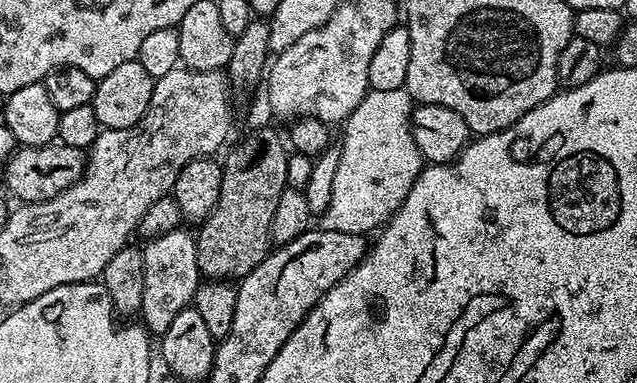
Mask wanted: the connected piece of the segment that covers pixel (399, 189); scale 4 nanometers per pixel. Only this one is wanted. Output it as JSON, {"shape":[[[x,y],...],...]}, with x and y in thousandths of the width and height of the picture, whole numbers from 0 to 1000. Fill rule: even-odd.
{"shape":[[[637,230],[623,238],[582,232],[545,303],[537,329],[535,426],[529,426],[516,540],[504,559],[505,595],[582,614],[606,587],[623,540],[630,540],[658,449],[667,439],[645,339],[647,282]]]}

